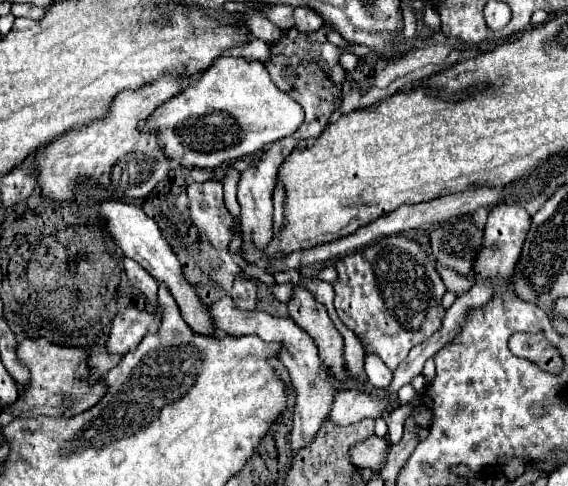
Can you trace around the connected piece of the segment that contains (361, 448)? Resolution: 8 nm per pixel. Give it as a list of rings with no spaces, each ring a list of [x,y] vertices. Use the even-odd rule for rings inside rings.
[[[372,434],[370,438],[354,444],[350,448],[350,458],[354,462],[354,466],[358,468],[370,468],[370,470],[378,470],[384,466],[386,456],[388,456],[388,442],[376,434]]]

